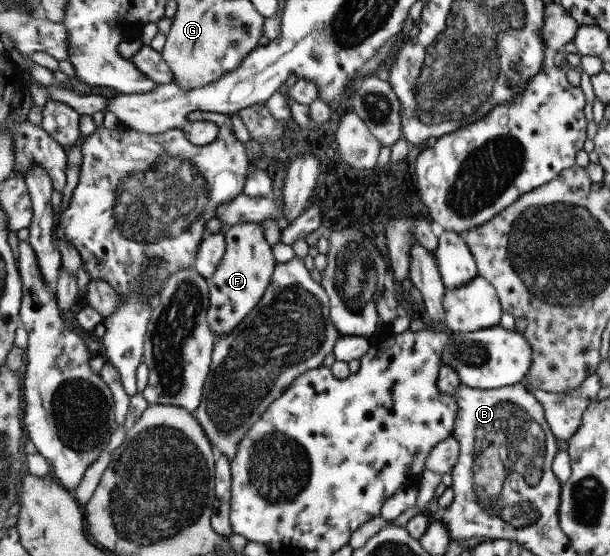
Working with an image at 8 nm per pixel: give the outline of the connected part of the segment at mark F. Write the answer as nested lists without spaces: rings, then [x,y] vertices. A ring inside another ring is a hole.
[[[262,223],[236,224],[225,231],[225,237],[227,249],[224,258],[209,283],[211,304],[208,320],[210,329],[216,333],[218,340],[232,334],[232,331],[238,329],[240,323],[256,309],[268,292],[269,286],[273,284],[273,274],[277,265]]]

